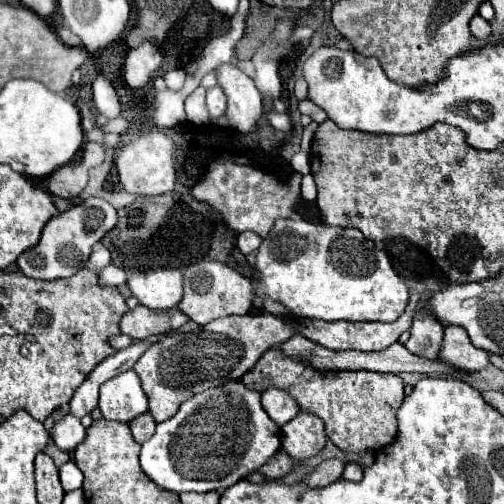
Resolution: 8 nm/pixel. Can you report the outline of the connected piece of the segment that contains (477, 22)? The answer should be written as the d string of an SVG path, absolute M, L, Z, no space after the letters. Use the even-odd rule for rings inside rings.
M478 14L470 20L470 30L472 30L472 34L474 34L478 40L488 40L490 34L492 34L490 22L486 22L486 20L484 20L482 16L478 16Z

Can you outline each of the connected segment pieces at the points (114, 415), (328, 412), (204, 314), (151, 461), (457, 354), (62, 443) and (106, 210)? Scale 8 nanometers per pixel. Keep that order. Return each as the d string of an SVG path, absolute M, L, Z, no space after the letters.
M126 370L100 388L98 408L106 420L130 422L148 410L148 398L140 388L140 378L134 370Z
M278 348L262 354L256 366L270 366L270 386L284 388L296 398L300 410L312 412L326 424L326 436L344 452L380 450L396 438L396 410L404 400L404 382L394 374L358 372L318 372L312 366L284 358Z
M202 260L202 262L186 268L186 272L184 272L184 296L178 304L178 308L190 320L204 326L220 316L250 312L252 300L254 300L254 288L252 288L248 278L244 278L242 274L238 274L234 268L226 266L224 262Z
M232 380L228 384L210 388L206 392L194 394L180 404L178 412L156 424L156 432L150 440L142 444L140 466L144 474L162 490L170 492L224 492L238 480L246 478L250 472L258 470L266 460L280 448L280 428L270 420L270 416L260 406L260 392L250 390L242 380Z
M460 326L444 328L438 360L462 372L480 372L490 364L488 354L480 348L474 348L466 330L462 330Z
M68 412L60 420L54 422L54 426L50 430L50 436L62 452L74 452L76 446L86 440L86 428L82 426L78 416Z
M90 196L82 204L76 204L66 212L52 216L42 228L40 242L34 248L22 252L16 264L26 276L36 280L68 278L86 264L92 246L100 242L104 234L108 234L114 226L116 226L116 208L100 196Z

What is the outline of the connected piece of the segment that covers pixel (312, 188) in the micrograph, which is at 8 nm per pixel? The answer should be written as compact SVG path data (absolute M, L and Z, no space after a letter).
M310 174L302 178L302 198L304 200L316 200L316 184Z

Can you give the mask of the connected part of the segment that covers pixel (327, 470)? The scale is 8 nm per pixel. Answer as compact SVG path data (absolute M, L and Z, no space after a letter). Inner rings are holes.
M332 458L332 460L326 460L322 462L320 466L316 466L306 478L304 482L314 486L314 488L320 488L320 486L328 486L330 482L342 478L342 472L344 472L344 466L346 462L340 460L340 458Z

